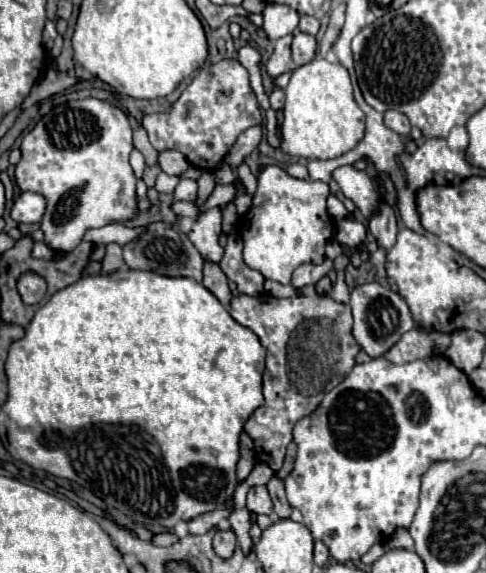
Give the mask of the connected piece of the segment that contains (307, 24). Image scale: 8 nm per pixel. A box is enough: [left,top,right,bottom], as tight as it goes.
[298,16,320,36]

